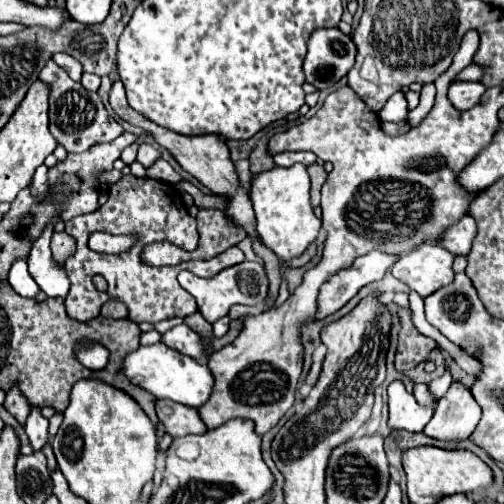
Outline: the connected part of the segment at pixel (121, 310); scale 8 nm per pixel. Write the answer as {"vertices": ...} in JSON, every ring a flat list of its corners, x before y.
{"vertices":[[108,300,102,306,102,312,108,318,128,318,128,308,122,302,118,302,118,300]]}

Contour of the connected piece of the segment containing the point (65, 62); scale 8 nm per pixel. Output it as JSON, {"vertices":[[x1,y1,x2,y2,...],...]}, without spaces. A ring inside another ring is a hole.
{"vertices":[[60,52,60,54,54,54,54,58,52,58,60,68,64,68,68,74,70,74,70,78,72,80,76,80,76,82,80,82,80,78,82,78,82,64,78,62,78,60,74,60,72,56,68,56,68,54,64,54,64,52]]}

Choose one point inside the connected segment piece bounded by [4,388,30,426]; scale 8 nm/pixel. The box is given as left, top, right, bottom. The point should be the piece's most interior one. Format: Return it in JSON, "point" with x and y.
{"point":[15,404]}

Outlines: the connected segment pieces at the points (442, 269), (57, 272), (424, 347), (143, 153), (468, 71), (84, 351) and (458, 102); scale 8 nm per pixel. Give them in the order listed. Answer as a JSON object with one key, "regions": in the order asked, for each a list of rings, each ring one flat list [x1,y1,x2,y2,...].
{"regions":[[[422,244,398,258,392,276,406,282,414,292,426,298,454,280,452,260,454,256,438,244]],[[64,198,58,212,44,226,40,240,36,240,36,244,32,246,32,252,28,254,28,272,48,298,66,298,68,290,70,290,70,280,66,276,64,266,60,266,52,258,52,252,50,252,50,238,52,238,52,232,54,232,54,224,58,222,58,214,66,208,66,202,68,200]],[[400,308,398,316,400,316,402,328,398,332,398,350,396,350,394,366,398,372,406,372,418,366,422,360,426,360,426,356,434,350,434,340,422,336,414,328,408,308]],[[140,144,140,148,138,148,138,162,140,162,144,168,150,168,158,158,160,158,160,152,158,152,154,146,150,146,150,144]],[[471,63,465,69,463,69,453,81,479,81,484,74,484,68,478,66,474,63]],[[88,344,78,350,78,360,90,370,102,370,108,364,108,350,102,344]],[[454,82,450,84,448,90,448,98,452,106,460,112,474,108,480,102,482,94,484,94,484,86,480,82]]]}

